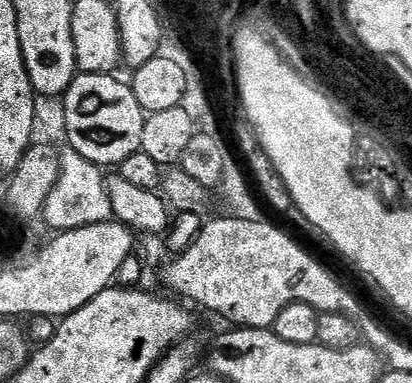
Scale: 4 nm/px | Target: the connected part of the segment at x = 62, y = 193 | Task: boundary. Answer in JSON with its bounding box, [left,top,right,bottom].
[42,148,112,232]

